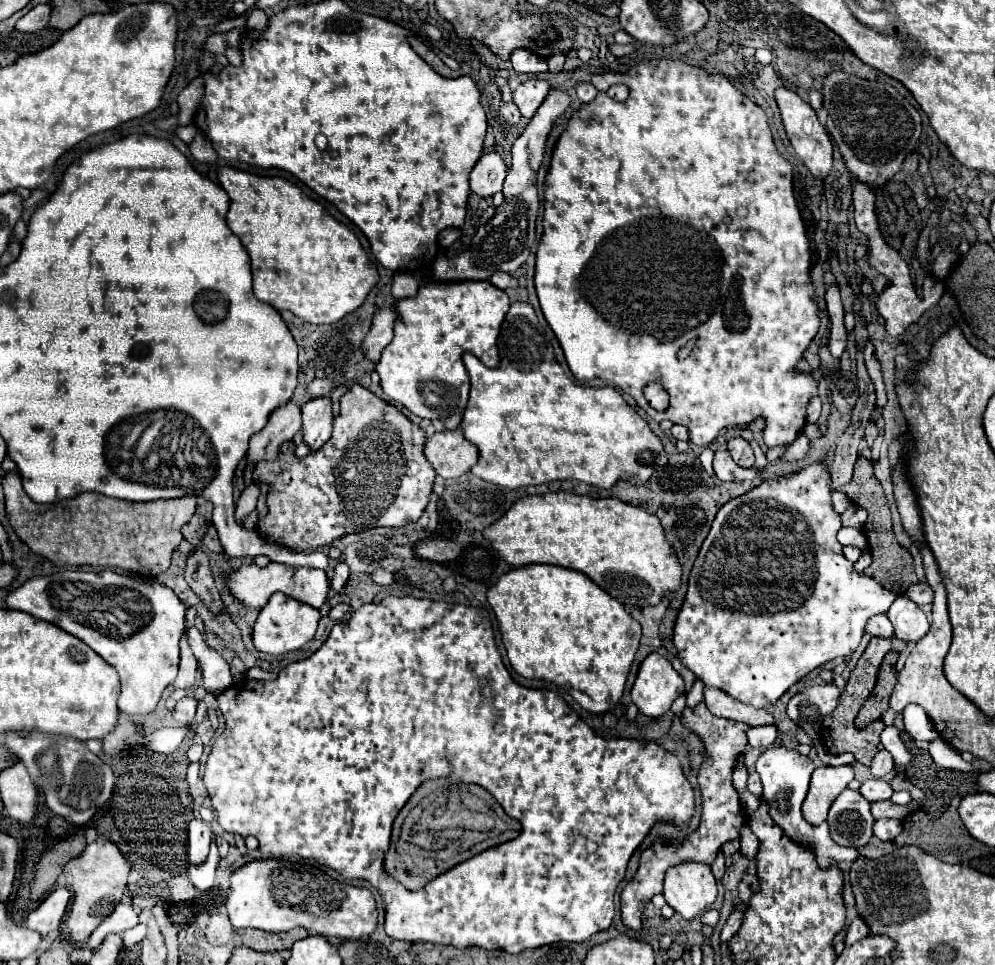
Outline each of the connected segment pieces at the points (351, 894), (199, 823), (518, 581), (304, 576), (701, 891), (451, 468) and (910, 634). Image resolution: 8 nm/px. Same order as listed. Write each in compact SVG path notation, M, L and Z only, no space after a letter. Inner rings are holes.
M280 859L250 861L232 873L230 885L226 909L230 923L236 929L254 927L278 933L304 927L318 935L358 939L362 935L372 935L378 925L376 901L368 889L340 883L310 863Z
M192 819L192 823L188 823L188 861L190 865L196 865L208 857L210 841L212 841L212 831L208 823L204 823L202 819Z
M554 565L514 567L488 589L488 603L498 619L510 665L518 675L546 679L560 687L568 685L568 693L592 713L606 713L612 705L608 701L620 701L642 628L626 613L622 603L596 587L592 579L584 577L580 571Z
M276 561L268 563L266 567L244 565L228 577L228 585L230 585L232 595L252 609L262 609L276 591L282 591L282 593L286 593L286 595L290 595L290 597L294 597L294 599L298 599L310 607L316 607L316 609L320 609L328 599L328 575L326 575L326 571L310 569L310 567L292 567L292 565L276 563Z
M686 861L670 867L664 879L666 903L684 919L694 919L716 899L716 879L710 865Z
M460 429L454 431L440 431L434 433L424 447L426 459L434 467L434 471L444 477L460 477L468 473L476 461L478 461L478 451L476 447L462 435Z
M900 595L892 603L886 617L894 625L894 637L904 643L918 643L930 629L930 623L922 609L916 603L912 603L906 595Z

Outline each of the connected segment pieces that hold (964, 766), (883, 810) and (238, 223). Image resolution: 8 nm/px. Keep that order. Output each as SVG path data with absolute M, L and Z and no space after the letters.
M944 739L930 741L930 749L928 751L930 751L932 759L941 768L960 769L964 773L974 773L974 767L960 757L960 751L954 749L952 745L948 745L948 741L944 741Z
M876 801L872 803L872 815L874 819L904 819L910 815L910 805L894 805L892 801Z
M220 167L218 181L230 195L226 223L250 255L254 295L260 301L278 311L292 311L308 323L334 323L364 303L370 289L378 283L378 271L372 267L358 237L346 225L338 223L318 201L282 177L256 177L234 167Z

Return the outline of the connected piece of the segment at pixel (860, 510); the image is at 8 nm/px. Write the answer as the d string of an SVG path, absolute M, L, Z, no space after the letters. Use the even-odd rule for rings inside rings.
M852 503L852 505L840 515L840 519L842 519L842 525L844 525L844 527L862 529L864 523L866 523L866 519L868 519L868 511L866 511L866 507Z

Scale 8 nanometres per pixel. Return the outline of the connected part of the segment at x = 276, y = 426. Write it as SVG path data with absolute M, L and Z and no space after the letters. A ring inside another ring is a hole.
M290 401L274 409L266 427L250 439L250 449L246 455L248 465L258 461L272 461L276 455L280 455L280 445L290 441L290 437L294 437L300 427L300 405Z

